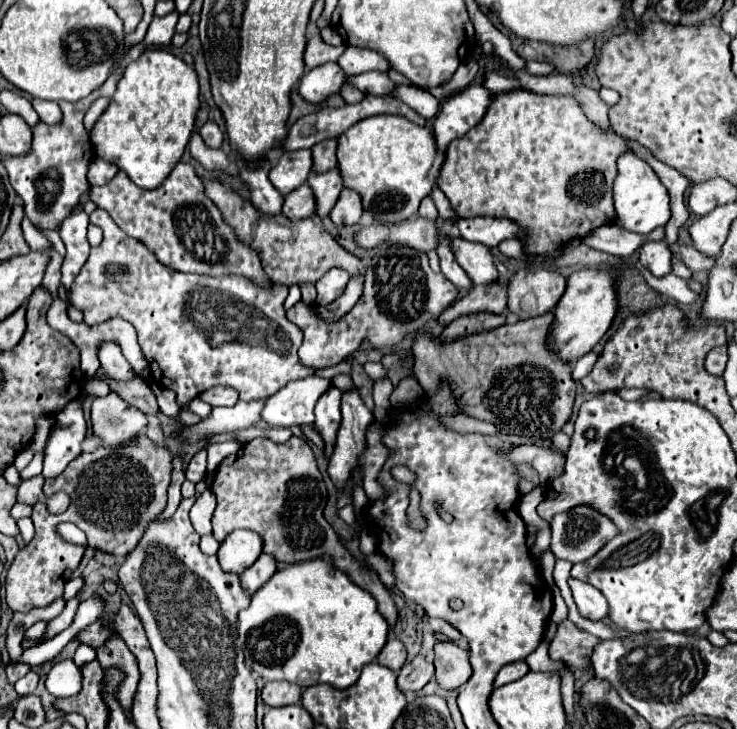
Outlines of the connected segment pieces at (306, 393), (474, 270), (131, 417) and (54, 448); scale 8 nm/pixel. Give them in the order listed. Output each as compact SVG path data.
M320 376L292 380L266 400L260 418L274 428L314 424L316 400L326 388L330 388L330 380Z
M450 237L456 261L474 284L488 284L499 278L490 248L462 237Z
M116 392L94 398L92 402L92 432L108 448L120 448L144 434L148 418L138 408L130 406Z
M72 400L56 414L56 424L50 430L44 448L44 478L56 478L64 472L70 460L82 452L82 440L86 436L86 420L82 416L82 404Z

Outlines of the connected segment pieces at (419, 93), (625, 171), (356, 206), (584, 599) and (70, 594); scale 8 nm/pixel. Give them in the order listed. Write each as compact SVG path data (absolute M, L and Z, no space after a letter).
M398 86L398 96L402 102L406 102L410 108L414 108L418 114L426 116L426 118L434 118L440 102L426 90L416 88L416 86Z
M622 154L618 158L618 178L612 188L614 208L618 222L628 232L650 234L654 228L664 226L670 220L670 196L656 172L636 154Z
M344 188L336 206L330 212L330 218L338 228L354 226L354 224L358 224L362 212L364 212L362 210L362 198L358 196L358 192L354 192L350 188Z
M570 578L570 588L572 588L574 600L578 604L578 610L584 618L590 618L594 622L602 622L604 618L608 618L608 614L610 614L608 602L594 586Z
M82 577L72 578L66 582L64 587L63 599L68 601L76 596L79 589L83 586L84 579Z

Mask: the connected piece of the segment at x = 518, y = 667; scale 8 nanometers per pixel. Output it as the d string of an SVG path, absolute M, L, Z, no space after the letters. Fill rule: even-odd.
M524 660L520 662L514 662L514 664L506 664L506 668L502 668L502 672L498 672L496 680L494 680L494 688L498 686L504 686L508 682L514 682L514 680L520 680L522 676L526 676L530 672L528 664Z

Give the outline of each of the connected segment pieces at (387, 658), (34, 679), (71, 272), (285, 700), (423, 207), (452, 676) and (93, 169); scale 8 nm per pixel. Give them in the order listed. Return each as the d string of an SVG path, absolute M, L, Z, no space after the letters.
M390 638L386 642L386 646L382 648L382 652L378 654L378 662L382 666L398 672L404 666L404 662L406 662L406 648L404 648L404 644L398 638Z
M30 670L30 672L28 672L24 678L20 678L14 686L16 686L16 694L18 694L18 698L28 696L28 694L32 694L32 692L36 690L36 686L38 686L38 674Z
M74 210L72 216L68 216L62 222L60 236L68 250L64 264L62 264L62 284L66 288L70 288L70 284L82 270L84 262L88 260L90 244L86 240L86 228L88 228L88 214L84 210Z
M268 682L262 690L262 698L268 706L292 706L300 704L302 688L292 682Z
M426 196L422 200L422 204L420 204L420 216L430 218L430 220L438 220L438 210L436 210L436 206L434 206L434 202L432 202L430 196Z
M438 642L434 646L436 658L436 678L444 690L454 690L466 684L472 676L472 666L468 662L468 652L452 642Z
M94 158L90 162L90 168L88 168L88 182L92 186L102 186L106 182L110 182L110 178L114 178L114 174L118 172L118 168L102 158Z

